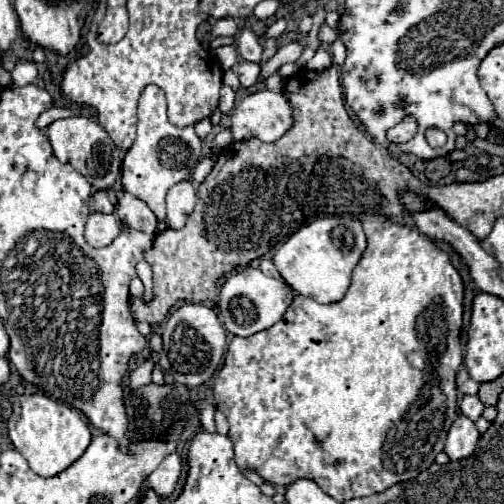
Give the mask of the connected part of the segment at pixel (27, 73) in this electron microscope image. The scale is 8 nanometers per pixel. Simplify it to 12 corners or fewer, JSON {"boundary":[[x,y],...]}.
{"boundary":[[19,60],[11,76],[15,86],[27,86],[37,78],[35,62]]}

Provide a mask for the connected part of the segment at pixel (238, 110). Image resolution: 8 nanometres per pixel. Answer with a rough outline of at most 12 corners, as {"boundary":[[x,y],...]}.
{"boundary":[[259,90],[231,114],[235,142],[277,142],[293,126],[283,92]]}

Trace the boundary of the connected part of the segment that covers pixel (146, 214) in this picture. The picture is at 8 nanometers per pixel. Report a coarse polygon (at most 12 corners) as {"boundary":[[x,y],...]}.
{"boundary":[[127,192],[117,204],[125,226],[155,234],[157,218]]}

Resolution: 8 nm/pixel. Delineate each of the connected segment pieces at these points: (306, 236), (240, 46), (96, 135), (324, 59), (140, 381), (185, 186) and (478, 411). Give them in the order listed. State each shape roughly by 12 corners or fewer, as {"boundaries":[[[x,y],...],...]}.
{"boundaries":[[[325,216],[273,256],[301,296],[339,302],[365,250],[359,220]],[[243,28],[235,38],[237,54],[247,62],[259,62],[259,38]],[[85,116],[55,120],[47,138],[95,190],[109,190],[125,152]],[[319,48],[303,68],[325,70],[331,66],[329,52]],[[147,360],[127,376],[129,388],[151,382],[153,362]],[[189,180],[167,192],[167,224],[181,228],[195,206]],[[465,396],[459,408],[473,422],[485,406],[477,396]]]}

